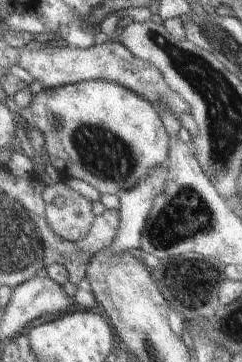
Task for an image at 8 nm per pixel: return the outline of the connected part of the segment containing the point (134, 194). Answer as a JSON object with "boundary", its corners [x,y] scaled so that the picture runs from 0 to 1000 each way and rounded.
{"boundary":[[[694,445],[603,486],[558,519],[492,539],[496,610],[479,633],[479,655],[467,655],[450,671],[450,691],[475,702],[574,693],[587,635],[632,550],[669,528],[690,494]]]}

